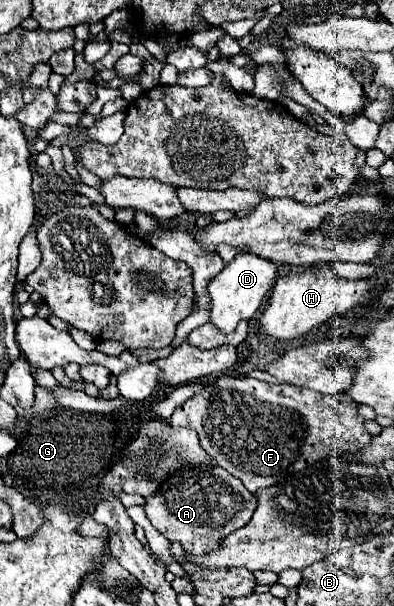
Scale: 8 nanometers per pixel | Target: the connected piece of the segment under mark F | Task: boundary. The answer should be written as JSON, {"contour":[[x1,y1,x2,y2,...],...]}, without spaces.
{"contour":[[219,377,199,395,179,405,169,423,175,429,189,427,197,431,199,443,211,461,227,469,233,477,241,479,251,493,257,493,257,489,279,483,289,473,301,471,325,457,343,457,347,453,359,453,365,449,371,443,371,435,367,433,363,421,365,419,359,413,357,403,345,393,323,395,313,393,313,389,297,389,293,385,271,385,245,377]]}

